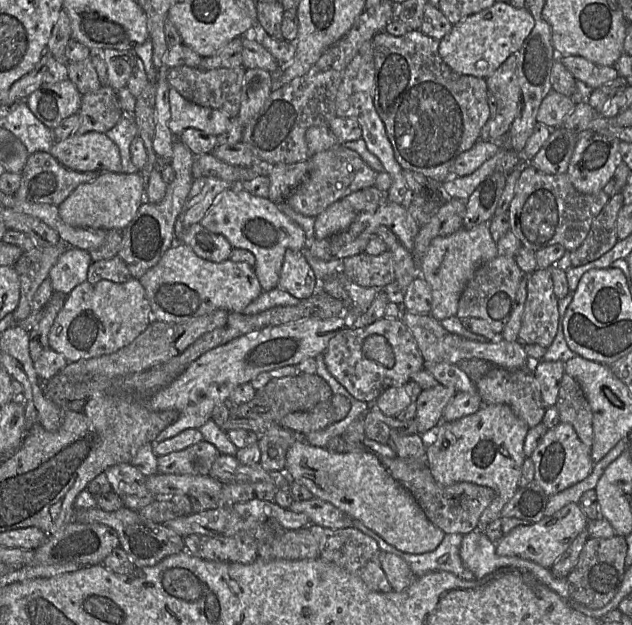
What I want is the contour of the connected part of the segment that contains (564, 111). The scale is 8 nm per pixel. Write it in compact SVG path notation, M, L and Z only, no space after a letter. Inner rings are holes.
M551 90L543 99L538 113L537 121L548 128L561 128L566 117L576 106L576 100Z

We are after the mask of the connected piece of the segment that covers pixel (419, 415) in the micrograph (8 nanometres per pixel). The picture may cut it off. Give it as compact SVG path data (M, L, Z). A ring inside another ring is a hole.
M441 384L431 389L422 390L415 400L416 434L423 435L442 422L443 410L456 393L454 388Z

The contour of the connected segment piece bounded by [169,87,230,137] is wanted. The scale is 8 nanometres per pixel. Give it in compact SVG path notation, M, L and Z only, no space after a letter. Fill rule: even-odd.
M172 87L169 88L169 103L169 129L175 137L186 128L195 128L214 136L229 128L230 118L224 112L192 103Z

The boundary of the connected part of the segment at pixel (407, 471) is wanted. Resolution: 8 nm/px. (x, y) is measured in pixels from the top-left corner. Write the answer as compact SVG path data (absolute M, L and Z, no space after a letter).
M427 454L420 458L379 457L390 475L407 489L424 511L427 518L446 534L467 534L478 524L482 512L495 497L495 492L487 486L471 482L458 482L450 486L438 484L430 471Z

